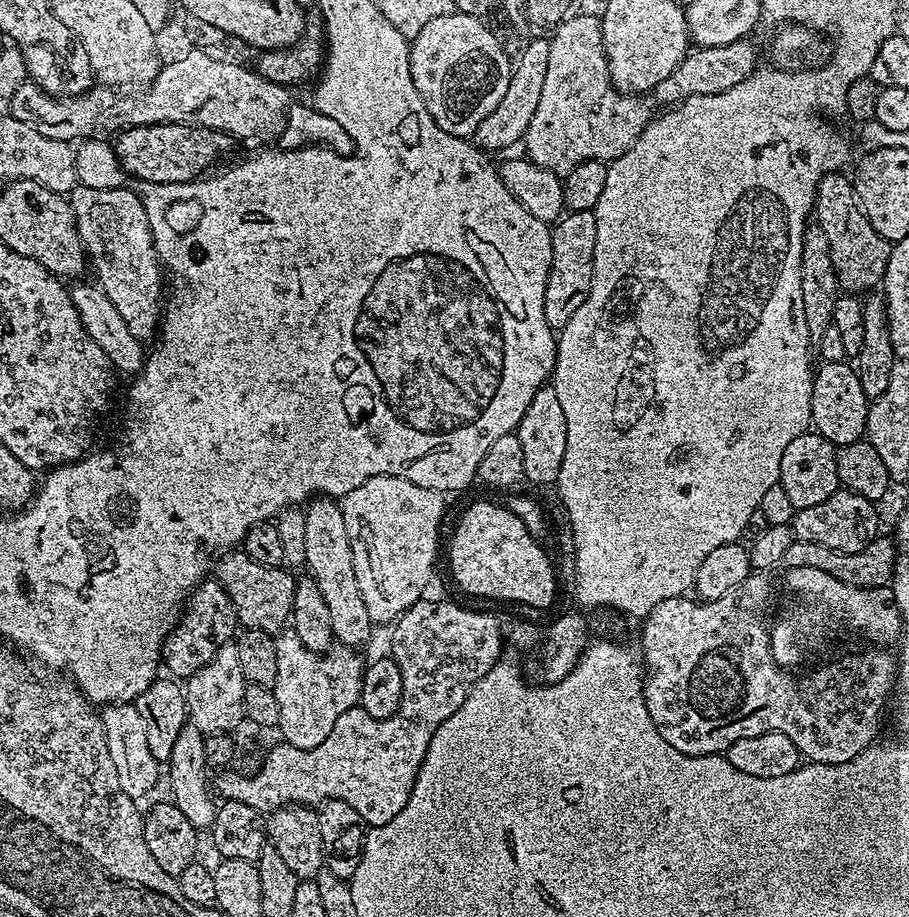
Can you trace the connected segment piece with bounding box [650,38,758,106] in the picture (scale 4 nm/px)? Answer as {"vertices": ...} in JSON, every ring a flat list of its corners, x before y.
{"vertices":[[751,39,735,40,726,46,710,46,709,48,696,48,689,51,687,56,674,66,674,74,662,78,658,86,654,86,650,93,651,99,660,106,672,106,681,100,687,100,690,96,702,94,722,94,730,90,730,86,736,86,742,82,751,72,758,67,756,61,756,48]]}

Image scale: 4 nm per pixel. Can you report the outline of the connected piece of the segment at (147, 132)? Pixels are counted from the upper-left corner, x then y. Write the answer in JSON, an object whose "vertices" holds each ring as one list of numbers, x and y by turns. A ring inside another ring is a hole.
{"vertices":[[137,124,123,129,124,132,114,140,117,157,133,181,145,180,145,185,181,184,201,179,209,171,208,168,223,152,228,152,234,145,233,137,224,132,215,132,209,128,199,128,189,124]]}

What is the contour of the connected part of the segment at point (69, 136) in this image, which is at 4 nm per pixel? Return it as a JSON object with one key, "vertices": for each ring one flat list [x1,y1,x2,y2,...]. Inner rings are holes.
{"vertices":[[25,82,18,86,18,90,14,90,14,98,10,102,10,116,22,123,29,133,44,135,48,139,60,139,67,142,80,142,85,138,91,137,92,132,96,128,96,123,102,120,106,105,114,102,117,93,107,86,93,86,82,96,66,97,57,99,55,96,49,96,38,85,33,82]]}

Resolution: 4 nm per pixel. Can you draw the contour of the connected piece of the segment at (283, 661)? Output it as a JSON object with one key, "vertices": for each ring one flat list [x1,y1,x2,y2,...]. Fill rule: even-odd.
{"vertices":[[285,630,276,636,276,649,278,650,278,678,274,678,272,693,278,698,278,732,281,732,283,743,310,750,320,743,326,742,330,730,334,730,334,722,346,710,357,707,360,702,360,691,364,682,365,661,360,661,360,652,347,646,336,646,321,654,306,650,306,646,296,637,295,632]]}

